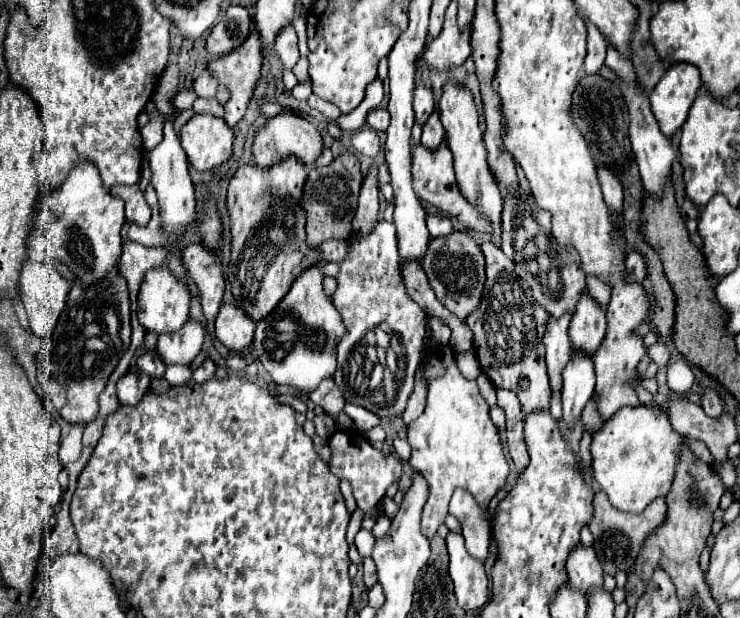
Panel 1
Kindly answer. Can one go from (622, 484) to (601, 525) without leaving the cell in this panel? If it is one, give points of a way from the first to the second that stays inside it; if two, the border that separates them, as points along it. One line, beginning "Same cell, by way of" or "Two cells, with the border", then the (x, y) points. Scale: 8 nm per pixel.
Two cells, with the border (596, 490), (605, 492), (612, 506), (615, 506), (618, 510), (634, 514), (644, 513), (644, 510), (656, 498), (665, 498)

